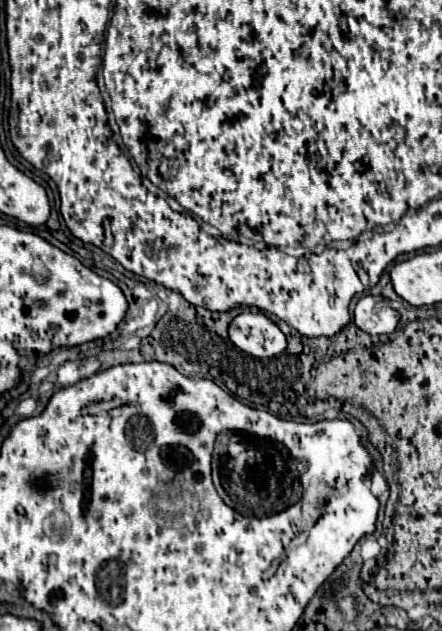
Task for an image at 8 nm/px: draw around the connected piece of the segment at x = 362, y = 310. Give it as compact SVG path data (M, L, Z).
M364 296L354 310L356 326L368 334L390 334L396 330L400 312L392 308L392 302L384 296Z

